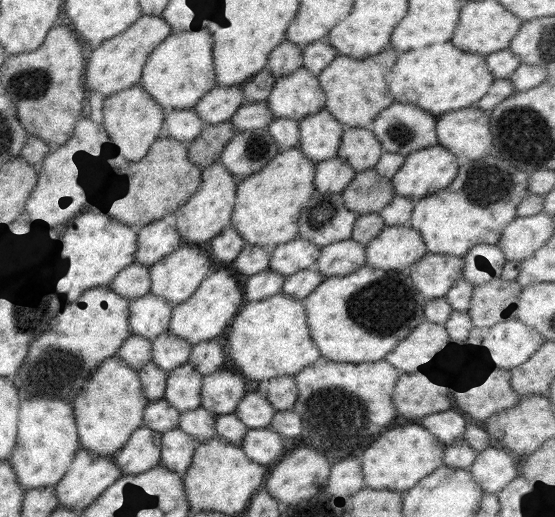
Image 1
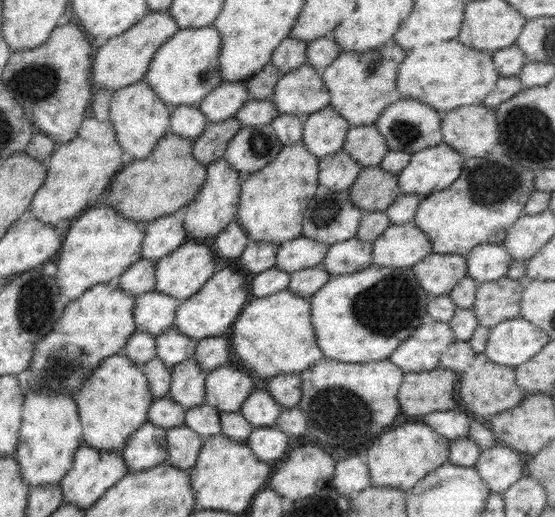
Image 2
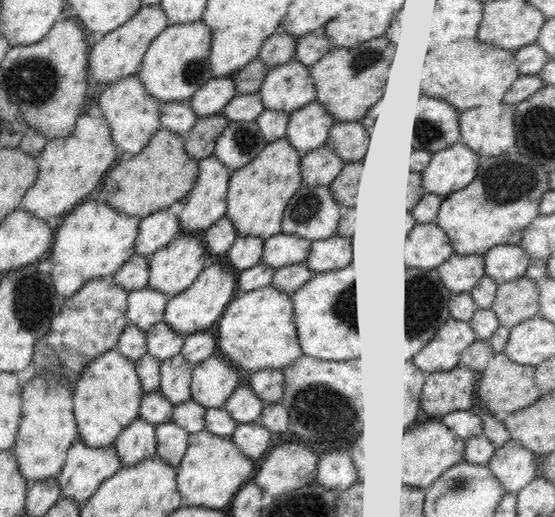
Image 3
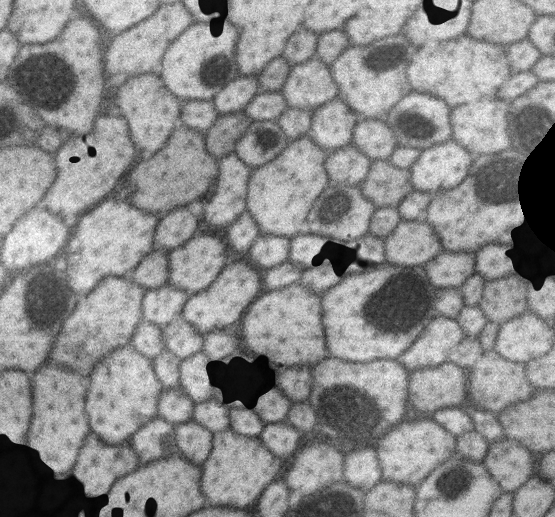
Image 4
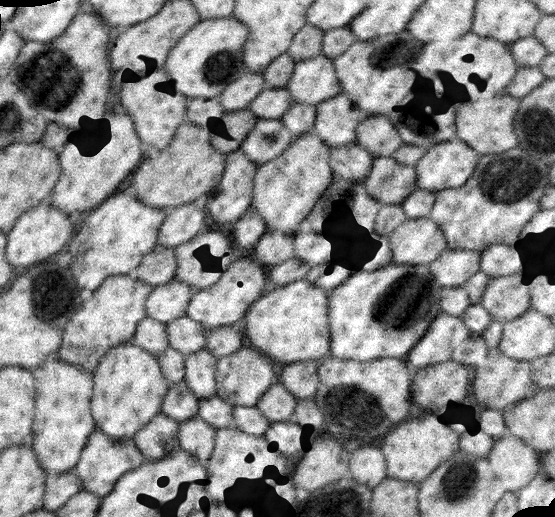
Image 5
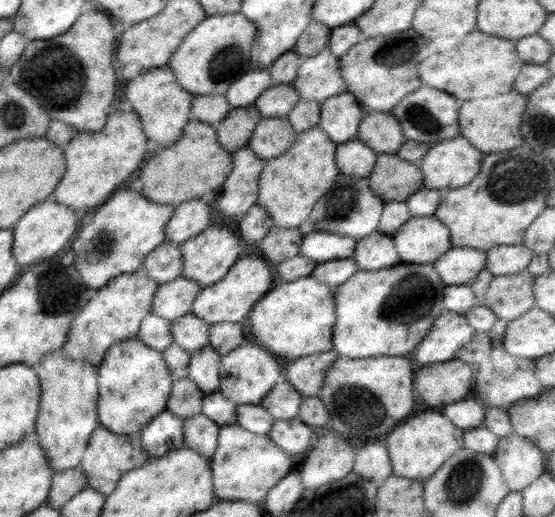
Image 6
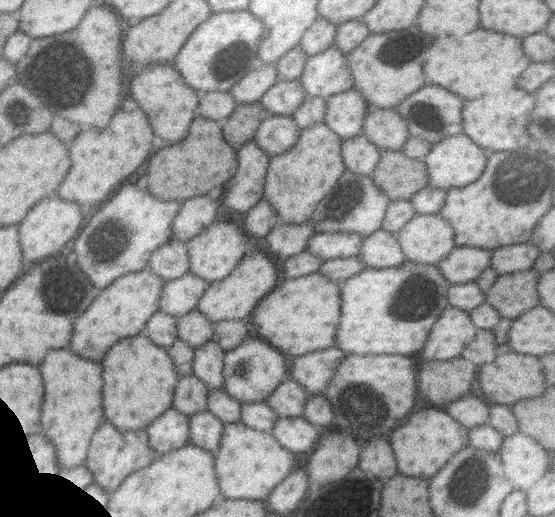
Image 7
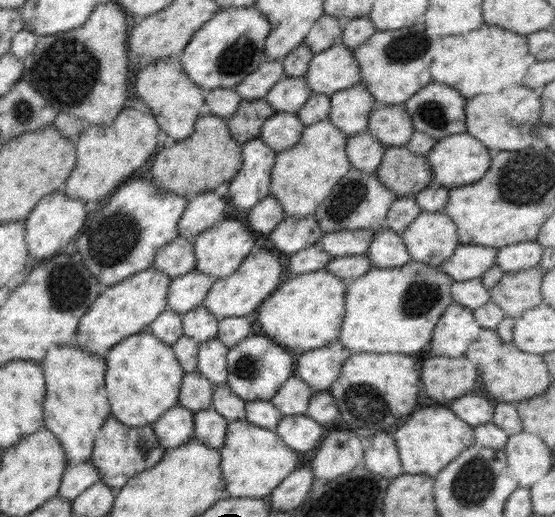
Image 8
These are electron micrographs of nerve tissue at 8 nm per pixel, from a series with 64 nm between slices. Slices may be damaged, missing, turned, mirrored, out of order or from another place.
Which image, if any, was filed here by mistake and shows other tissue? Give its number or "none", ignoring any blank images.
none

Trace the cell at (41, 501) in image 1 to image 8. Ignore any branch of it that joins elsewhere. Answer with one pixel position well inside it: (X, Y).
(77, 477)

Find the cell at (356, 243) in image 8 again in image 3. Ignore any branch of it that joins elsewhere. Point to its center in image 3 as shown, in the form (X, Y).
(279, 250)

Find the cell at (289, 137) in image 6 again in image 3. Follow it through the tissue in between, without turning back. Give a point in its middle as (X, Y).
(240, 143)

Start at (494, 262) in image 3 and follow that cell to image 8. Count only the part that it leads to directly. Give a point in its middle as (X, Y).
(513, 258)

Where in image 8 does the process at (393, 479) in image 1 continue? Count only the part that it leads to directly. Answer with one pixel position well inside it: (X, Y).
(433, 437)

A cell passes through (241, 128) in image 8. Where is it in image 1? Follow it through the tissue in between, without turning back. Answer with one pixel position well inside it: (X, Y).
(204, 151)

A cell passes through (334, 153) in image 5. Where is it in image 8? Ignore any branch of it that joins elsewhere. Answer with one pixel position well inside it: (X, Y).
(363, 151)

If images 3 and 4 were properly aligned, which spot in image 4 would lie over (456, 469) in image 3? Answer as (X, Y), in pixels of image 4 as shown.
(445, 468)

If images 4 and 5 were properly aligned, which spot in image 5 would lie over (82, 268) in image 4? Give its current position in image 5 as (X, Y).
(82, 268)

